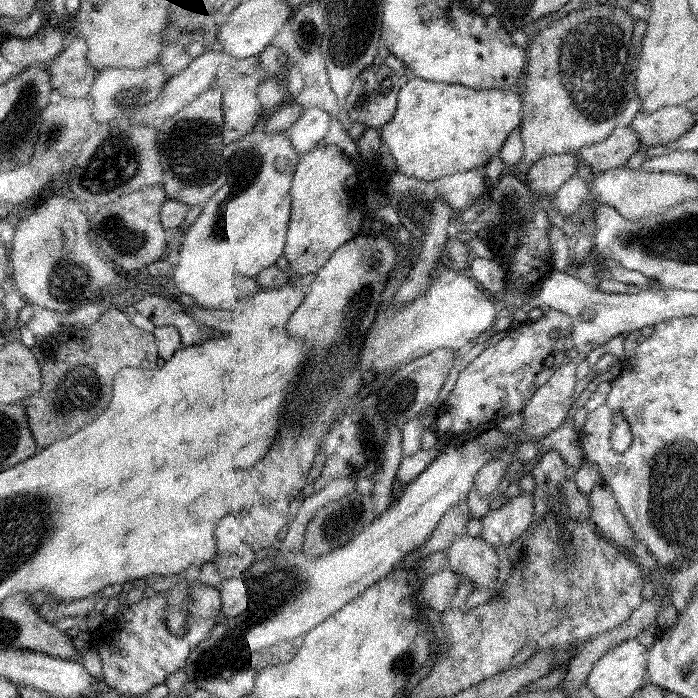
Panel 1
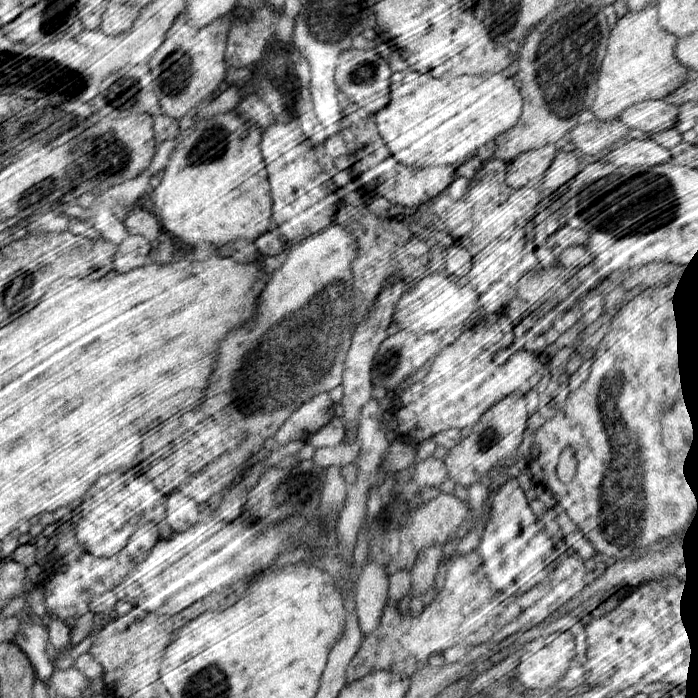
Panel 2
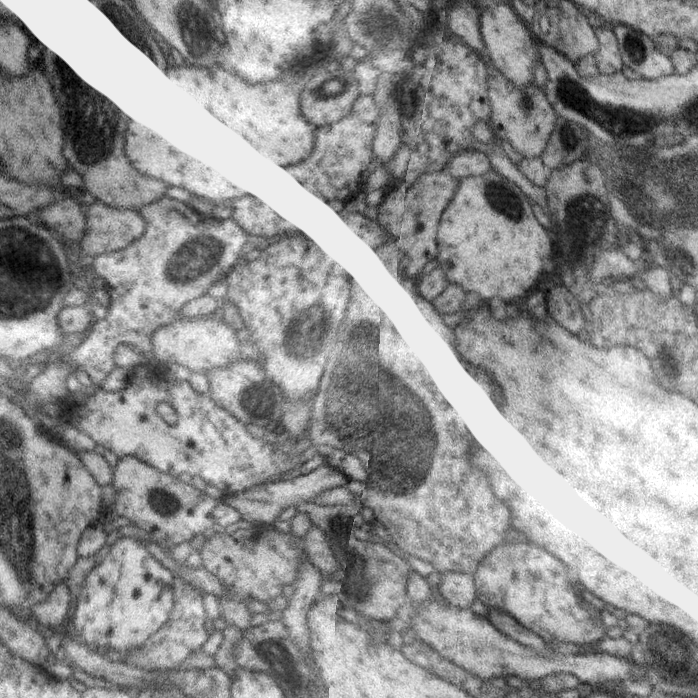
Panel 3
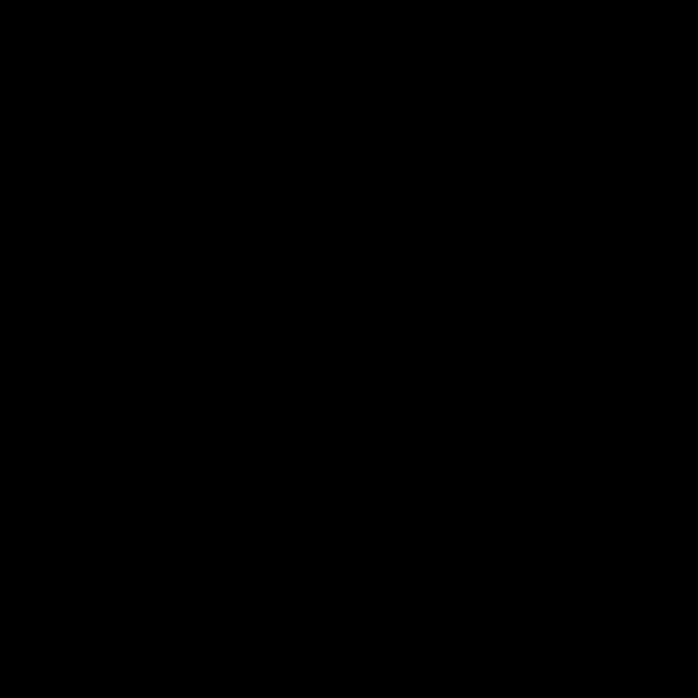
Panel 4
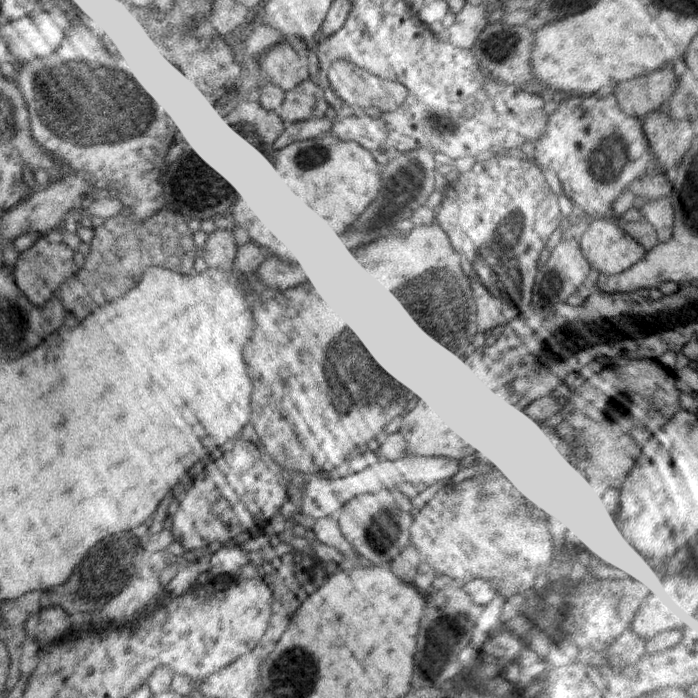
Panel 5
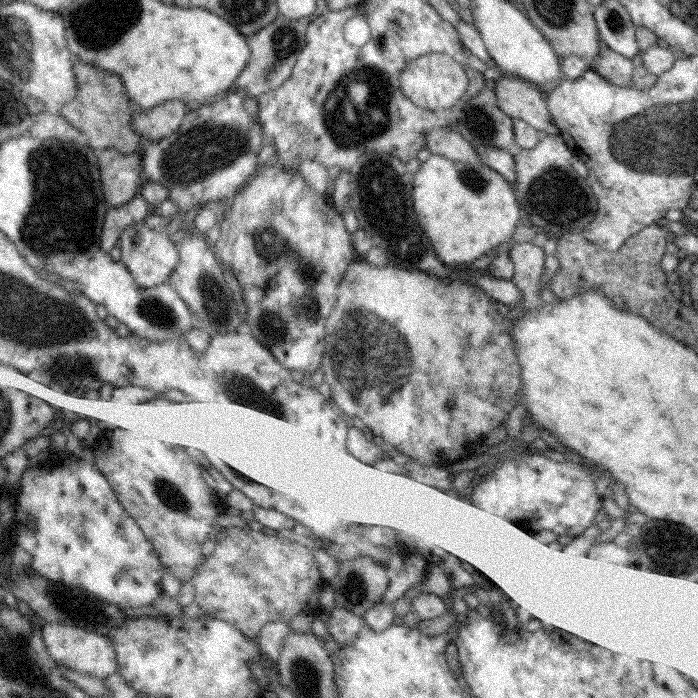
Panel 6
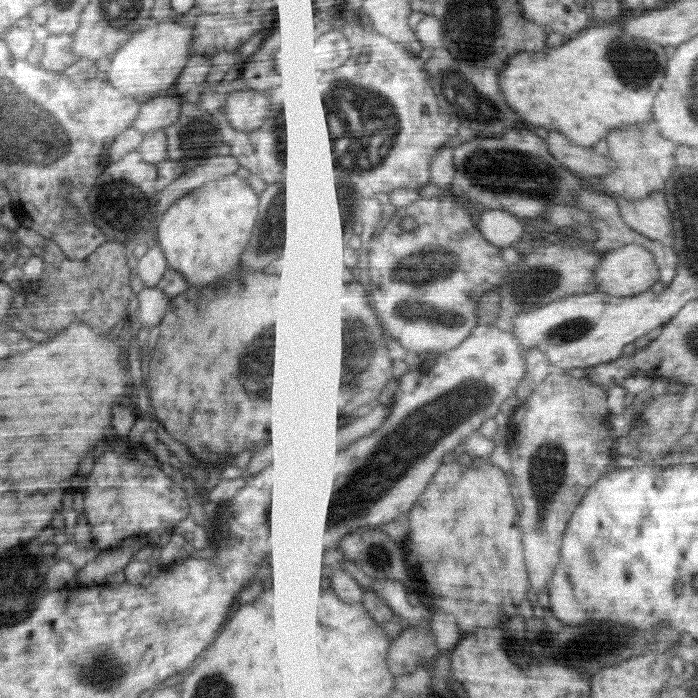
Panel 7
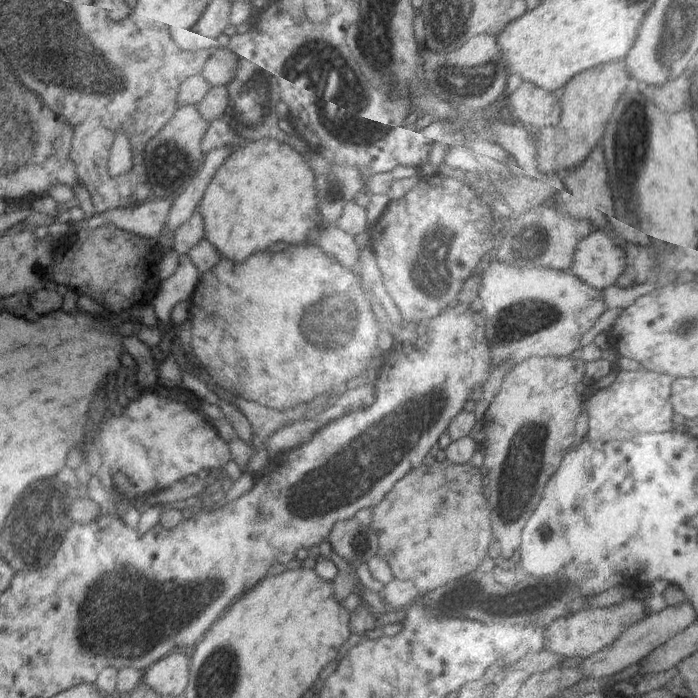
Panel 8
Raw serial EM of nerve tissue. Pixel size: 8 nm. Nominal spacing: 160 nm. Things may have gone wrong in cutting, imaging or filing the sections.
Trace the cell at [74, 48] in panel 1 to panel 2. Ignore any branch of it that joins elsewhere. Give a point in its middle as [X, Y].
[93, 5]

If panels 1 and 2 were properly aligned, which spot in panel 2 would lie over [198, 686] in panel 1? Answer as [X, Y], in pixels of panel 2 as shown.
[132, 606]

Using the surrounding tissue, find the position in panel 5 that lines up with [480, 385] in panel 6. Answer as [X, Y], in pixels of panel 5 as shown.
[264, 383]

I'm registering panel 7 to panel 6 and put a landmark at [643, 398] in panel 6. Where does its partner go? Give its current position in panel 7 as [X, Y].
[61, 391]

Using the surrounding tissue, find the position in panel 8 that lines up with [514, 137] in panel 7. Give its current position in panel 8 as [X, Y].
[491, 100]

